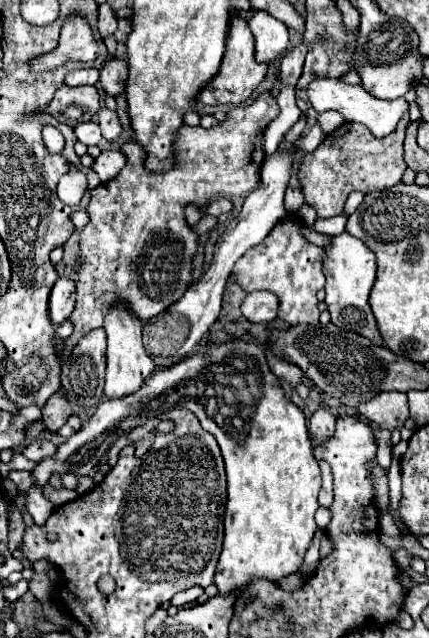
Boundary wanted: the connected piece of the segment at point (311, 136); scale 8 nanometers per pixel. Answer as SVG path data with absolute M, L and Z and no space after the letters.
M314 125L314 127L312 127L312 129L302 137L302 141L298 143L298 149L304 151L304 153L310 153L310 151L314 151L314 149L320 145L322 139L324 139L324 135L322 135L320 127Z

